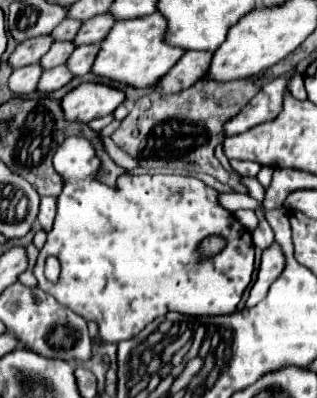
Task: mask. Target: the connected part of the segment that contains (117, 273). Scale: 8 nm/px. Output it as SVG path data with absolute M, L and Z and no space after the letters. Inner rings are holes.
M78 136L66 138L54 154L52 162L66 184L58 196L58 214L52 230L48 232L48 240L38 254L34 276L38 280L38 288L42 288L46 294L54 296L58 302L88 322L96 322L104 344L118 344L122 340L134 338L146 324L170 310L190 316L232 314L236 310L244 290L252 280L254 244L252 238L246 236L242 224L234 220L234 214L218 202L218 190L206 186L198 178L192 178L188 170L158 168L148 172L140 165L118 176L116 188L112 188L95 179L100 162L92 144L86 138ZM212 234L226 238L224 250L212 260L198 260L196 246L202 238ZM50 254L58 256L62 264L58 282L48 282L44 278L44 260Z

